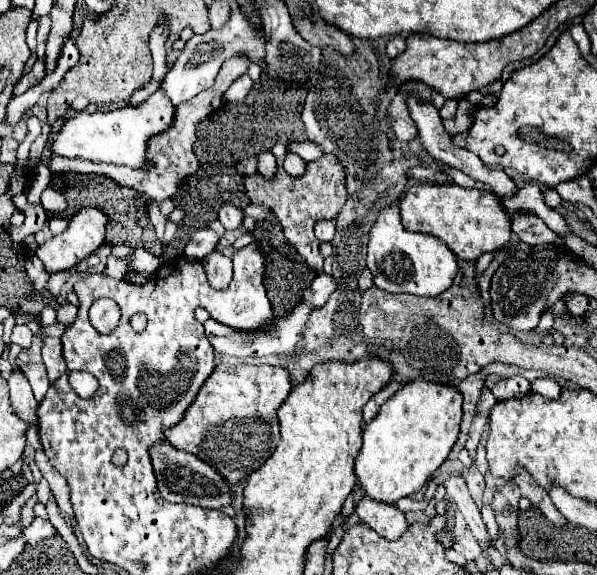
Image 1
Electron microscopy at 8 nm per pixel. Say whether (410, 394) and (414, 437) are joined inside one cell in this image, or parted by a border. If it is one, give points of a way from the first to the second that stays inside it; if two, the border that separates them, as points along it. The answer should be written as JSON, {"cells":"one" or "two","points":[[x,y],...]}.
{"cells":"one","points":[[425,416]]}

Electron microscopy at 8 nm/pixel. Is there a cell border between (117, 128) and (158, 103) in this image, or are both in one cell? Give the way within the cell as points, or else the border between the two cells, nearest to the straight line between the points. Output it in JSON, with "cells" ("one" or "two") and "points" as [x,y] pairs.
{"cells":"one","points":[[118,130]]}

